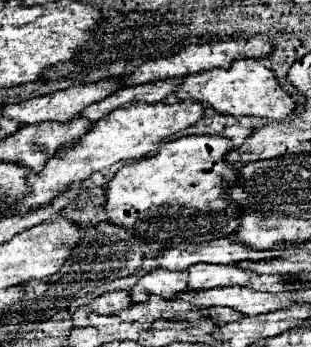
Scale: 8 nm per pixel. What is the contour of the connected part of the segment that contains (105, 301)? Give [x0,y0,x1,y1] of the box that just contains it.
[75,291,133,327]

